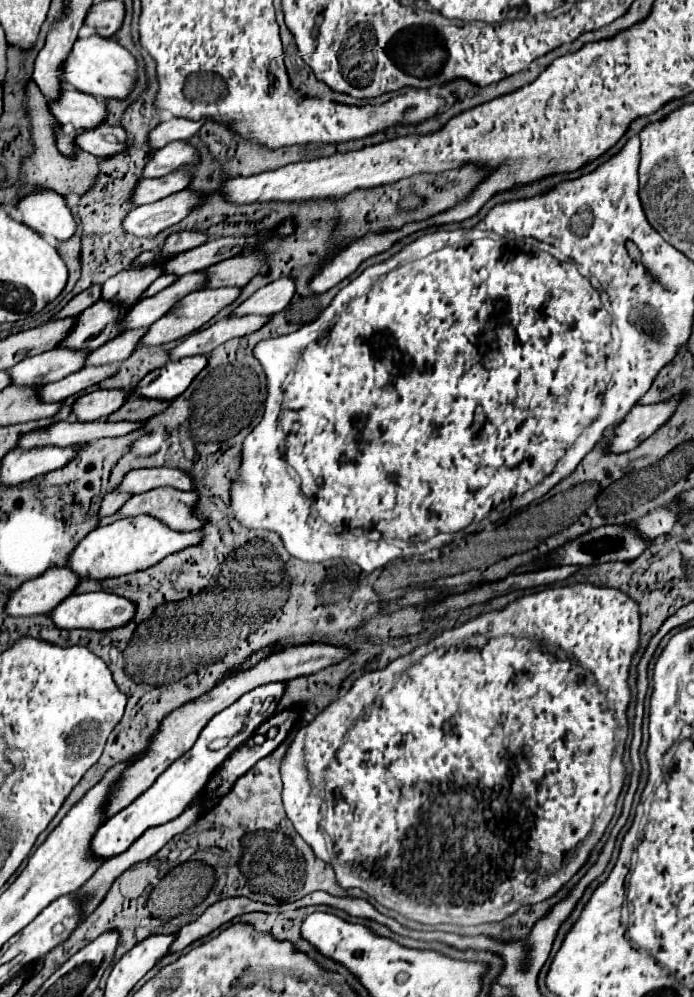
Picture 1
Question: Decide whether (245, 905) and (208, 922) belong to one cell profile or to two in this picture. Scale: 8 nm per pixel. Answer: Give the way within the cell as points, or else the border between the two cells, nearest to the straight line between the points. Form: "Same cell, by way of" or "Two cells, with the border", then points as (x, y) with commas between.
Same cell, by way of (210, 922)

